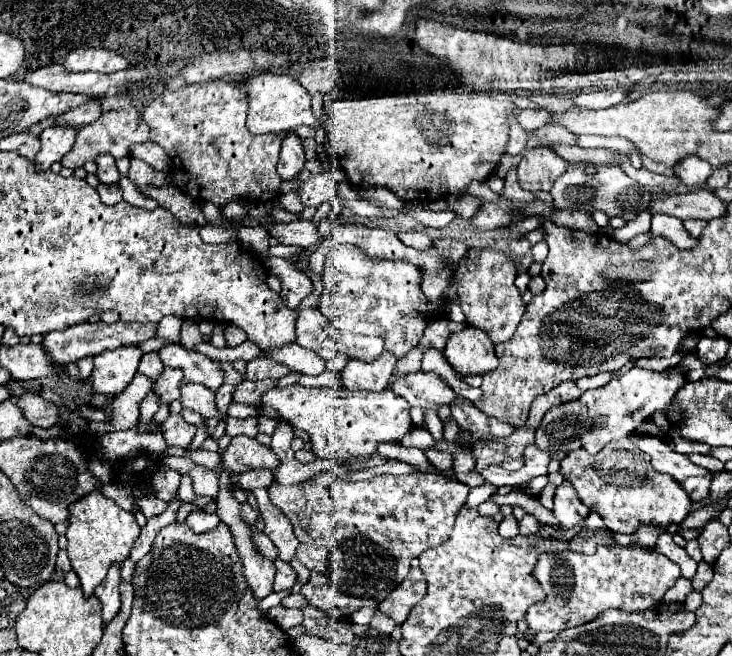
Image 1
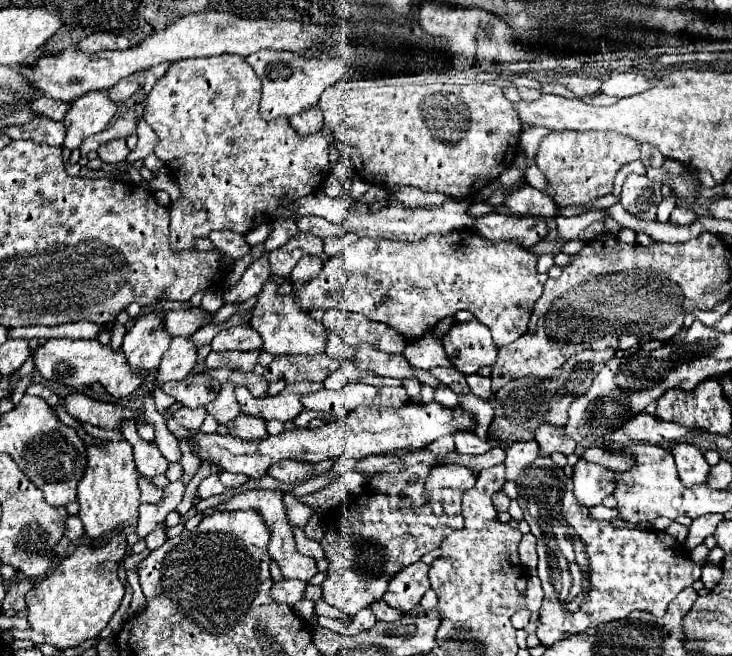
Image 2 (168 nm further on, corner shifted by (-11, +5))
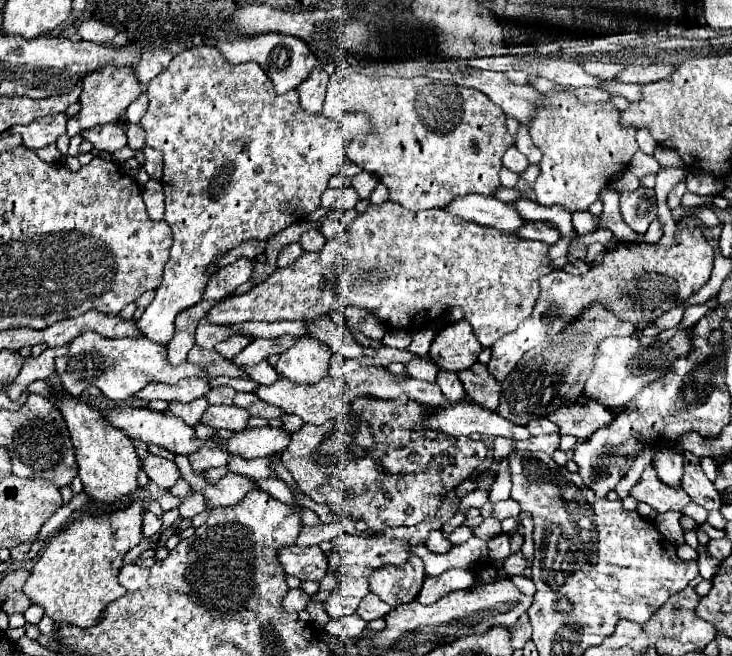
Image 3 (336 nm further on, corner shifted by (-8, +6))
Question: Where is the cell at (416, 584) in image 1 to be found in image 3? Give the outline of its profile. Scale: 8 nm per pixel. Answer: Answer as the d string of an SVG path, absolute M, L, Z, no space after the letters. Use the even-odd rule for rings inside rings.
M411 556L403 566L383 566L375 570L369 578L369 586L371 592L377 594L383 602L397 608L399 604L417 598L423 580L423 560L419 556Z

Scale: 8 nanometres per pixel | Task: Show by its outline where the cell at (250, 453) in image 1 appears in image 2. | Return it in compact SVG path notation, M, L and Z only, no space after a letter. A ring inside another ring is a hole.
M240 413L236 419L226 423L230 435L240 437L240 439L260 439L266 437L266 421L260 417L252 417L252 415L244 415Z

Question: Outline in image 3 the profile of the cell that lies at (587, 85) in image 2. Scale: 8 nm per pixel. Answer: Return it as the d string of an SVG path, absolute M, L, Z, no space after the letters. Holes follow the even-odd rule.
M583 62L581 64L587 74L593 74L599 80L613 80L623 66L621 64L605 64L605 62Z

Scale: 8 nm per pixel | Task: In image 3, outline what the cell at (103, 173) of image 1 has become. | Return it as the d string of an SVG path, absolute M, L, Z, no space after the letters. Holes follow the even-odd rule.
M103 124L97 128L89 128L83 132L83 138L87 138L99 152L109 152L109 154L121 150L127 144L125 130L119 124Z

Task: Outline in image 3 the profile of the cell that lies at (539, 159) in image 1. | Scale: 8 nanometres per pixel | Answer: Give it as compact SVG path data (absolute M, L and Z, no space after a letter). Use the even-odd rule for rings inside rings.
M547 94L545 96L545 108L541 108L535 114L533 122L529 124L533 144L543 154L539 162L539 176L533 184L535 200L539 204L543 206L559 204L569 212L587 210L595 200L599 200L599 194L605 190L609 180L629 166L629 160L639 150L637 140L635 140L635 128L621 128L617 124L617 114L619 110L605 102L581 104L569 94Z

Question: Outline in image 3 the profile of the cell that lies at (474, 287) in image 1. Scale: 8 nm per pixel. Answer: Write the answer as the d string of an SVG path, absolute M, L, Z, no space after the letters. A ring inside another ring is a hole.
M385 202L381 206L369 206L365 214L359 214L353 220L347 234L327 240L321 252L301 256L291 268L277 270L263 284L257 284L241 296L221 300L205 314L205 318L211 324L239 324L245 320L311 320L329 310L361 306L381 318L389 330L415 334L427 324L433 324L449 308L459 306L479 342L485 348L491 348L495 340L515 332L517 326L531 316L541 292L539 278L551 272L547 250L549 246L543 242L519 240L509 232L497 232L497 228L481 228L457 216L449 216L441 208L411 212L399 208L395 202Z

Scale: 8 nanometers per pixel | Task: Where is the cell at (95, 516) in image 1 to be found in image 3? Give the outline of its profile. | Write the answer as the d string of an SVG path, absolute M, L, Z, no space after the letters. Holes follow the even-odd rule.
M59 394L53 398L53 404L61 410L65 424L71 434L71 442L75 446L75 458L79 464L79 478L83 482L85 494L101 506L115 504L125 498L133 498L133 494L139 488L137 474L139 474L139 458L135 454L135 448L129 440L129 436L107 424L101 412L97 408L87 406L79 398L73 398L69 394Z

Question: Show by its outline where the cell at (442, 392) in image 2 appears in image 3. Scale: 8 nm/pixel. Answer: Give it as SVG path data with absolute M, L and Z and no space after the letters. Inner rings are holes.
M411 362L405 366L409 370L409 376L411 378L419 378L419 380L425 380L429 384L437 384L437 366L435 364L429 364L429 362Z

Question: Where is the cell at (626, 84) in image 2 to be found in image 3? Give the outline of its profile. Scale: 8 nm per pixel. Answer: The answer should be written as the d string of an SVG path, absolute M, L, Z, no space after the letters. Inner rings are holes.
M651 64L651 66L627 66L617 74L619 82L629 82L629 84L649 84L649 82L657 82L663 80L665 76L669 76L673 72L673 66L665 66L665 64Z

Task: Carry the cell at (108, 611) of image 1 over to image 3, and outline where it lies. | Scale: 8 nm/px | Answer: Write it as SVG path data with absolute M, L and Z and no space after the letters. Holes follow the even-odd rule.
M205 446L205 448L201 448L199 452L191 454L191 456L189 456L189 462L191 462L193 472L201 474L201 472L213 468L213 466L225 466L225 464L229 462L229 454L223 452L223 450L219 450L219 448L209 448L209 446Z

